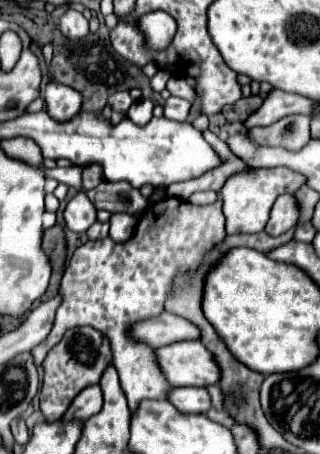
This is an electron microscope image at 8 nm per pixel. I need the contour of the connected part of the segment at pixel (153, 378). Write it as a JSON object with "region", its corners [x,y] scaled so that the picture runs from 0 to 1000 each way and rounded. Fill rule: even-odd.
{"region":[[[516,434],[441,474],[422,518],[403,531],[272,531],[234,548],[191,619],[184,645],[197,650],[197,667],[178,685],[166,725],[147,747],[134,747],[134,756],[97,773],[109,782],[109,804],[134,800],[147,773],[184,756],[209,725],[278,716],[334,738],[347,751],[353,804],[372,822],[409,905],[422,905],[447,879],[516,879],[534,848],[509,830],[478,769],[447,756],[422,756],[397,729],[422,707],[503,694],[541,610],[553,601],[609,593],[634,562],[697,526],[703,482],[691,469],[691,443],[616,456],[553,434]]]}

